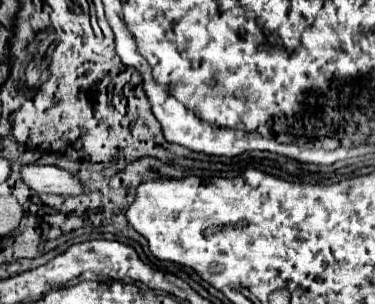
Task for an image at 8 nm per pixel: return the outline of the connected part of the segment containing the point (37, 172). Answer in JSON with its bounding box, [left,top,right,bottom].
[22,164,82,194]

